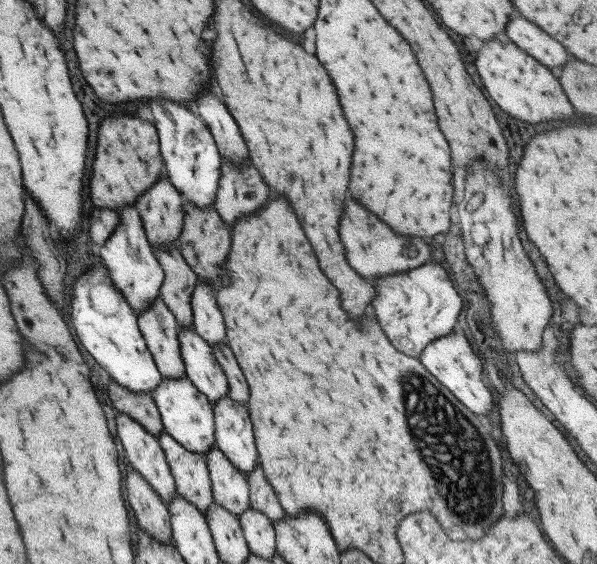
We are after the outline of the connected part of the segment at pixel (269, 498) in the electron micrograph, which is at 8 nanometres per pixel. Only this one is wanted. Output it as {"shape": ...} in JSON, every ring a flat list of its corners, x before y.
{"shape":[[257,462,255,469,248,474,247,481,249,484,250,506,254,510,264,513,274,525,279,520,283,520,286,514,271,483,266,480,260,462]]}

